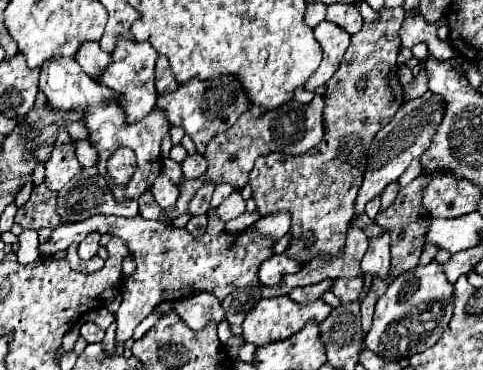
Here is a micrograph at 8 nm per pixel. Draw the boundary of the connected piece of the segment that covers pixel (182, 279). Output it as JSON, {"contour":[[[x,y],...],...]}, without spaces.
{"contour":[[[218,185],[212,195],[208,210],[208,229],[204,237],[192,237],[184,227],[178,229],[168,221],[150,221],[142,215],[136,217],[116,217],[116,215],[96,215],[88,221],[80,223],[64,223],[54,229],[38,229],[40,253],[50,257],[56,251],[64,251],[70,243],[80,243],[90,231],[110,233],[124,239],[128,249],[132,249],[132,257],[136,261],[136,273],[126,281],[122,289],[122,305],[116,311],[116,341],[124,343],[132,337],[134,327],[144,321],[152,309],[162,301],[178,301],[180,297],[188,297],[196,291],[206,291],[216,295],[220,301],[226,299],[238,287],[258,283],[258,267],[260,261],[268,259],[272,239],[256,237],[254,233],[228,233],[224,231],[224,223],[214,215],[214,207],[218,207],[230,193],[232,185]]]}

